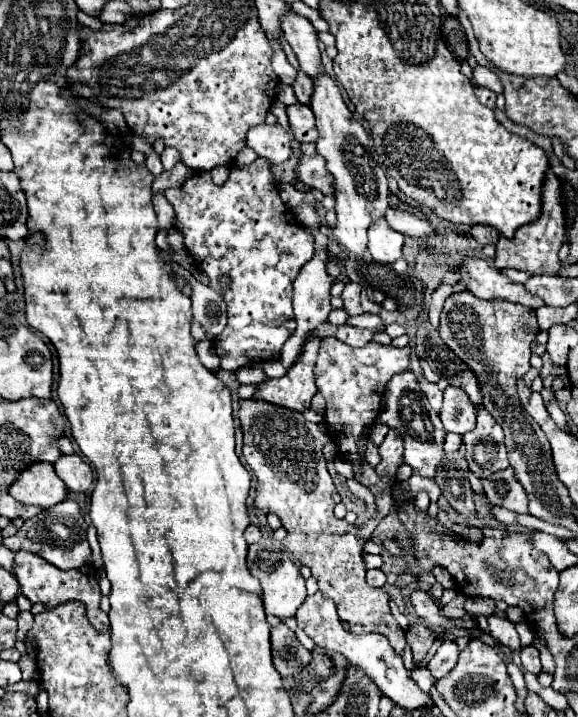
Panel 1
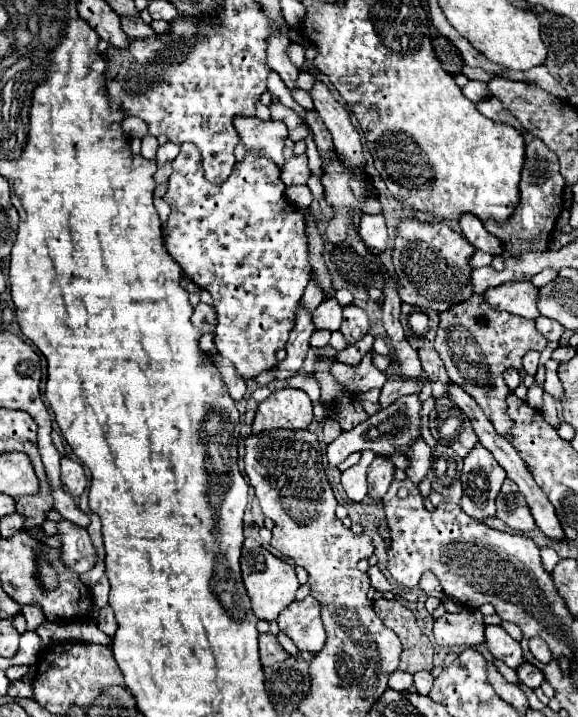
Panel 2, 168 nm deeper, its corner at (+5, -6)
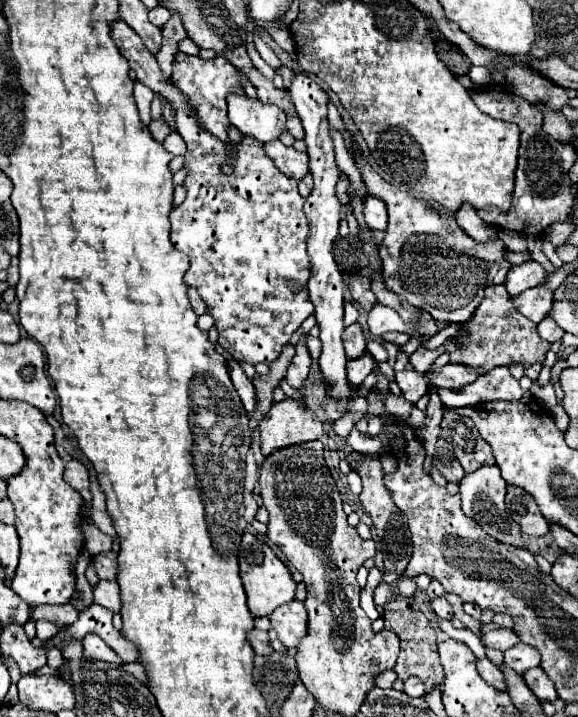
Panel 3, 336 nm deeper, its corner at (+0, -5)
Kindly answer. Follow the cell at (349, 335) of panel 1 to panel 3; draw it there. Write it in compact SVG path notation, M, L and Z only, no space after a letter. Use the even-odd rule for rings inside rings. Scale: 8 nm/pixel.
M366 353L360 359L350 359L348 367L346 367L348 369L348 381L358 387L366 379L366 375L372 371L372 367L374 367L374 359L370 357L370 353Z

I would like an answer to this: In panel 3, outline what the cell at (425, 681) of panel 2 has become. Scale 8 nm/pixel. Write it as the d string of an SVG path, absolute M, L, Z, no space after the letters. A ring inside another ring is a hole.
M408 677L406 681L404 681L404 689L402 689L408 697L424 697L424 685L422 685L422 681L418 679L418 677Z

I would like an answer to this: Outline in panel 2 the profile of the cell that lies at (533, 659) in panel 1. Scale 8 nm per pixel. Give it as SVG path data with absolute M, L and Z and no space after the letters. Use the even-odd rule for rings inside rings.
M521 662L521 666L517 668L517 676L521 680L521 684L529 686L529 688L537 688L543 682L543 672L539 668L535 668L531 662Z

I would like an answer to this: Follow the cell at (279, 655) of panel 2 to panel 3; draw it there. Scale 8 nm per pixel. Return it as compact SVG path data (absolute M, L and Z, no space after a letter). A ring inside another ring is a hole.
M250 629L250 633L246 635L254 653L256 655L270 655L272 653L272 647L270 647L270 639L268 639L268 633L266 631L260 631L260 629Z

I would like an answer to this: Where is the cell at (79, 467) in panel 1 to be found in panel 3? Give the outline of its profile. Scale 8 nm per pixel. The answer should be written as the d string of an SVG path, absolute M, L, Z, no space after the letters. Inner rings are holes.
M72 459L72 461L68 461L68 463L66 463L64 481L66 481L70 487L74 487L74 489L76 489L76 491L78 491L78 493L84 497L84 501L86 501L86 503L90 503L92 495L90 495L88 471L86 471L86 467L84 467L80 461Z

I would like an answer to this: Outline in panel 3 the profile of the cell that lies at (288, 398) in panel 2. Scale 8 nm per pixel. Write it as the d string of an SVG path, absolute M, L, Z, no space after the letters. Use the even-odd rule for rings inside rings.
M284 399L280 403L274 403L260 423L262 455L268 457L268 453L274 453L278 449L316 441L322 435L324 423L316 421L306 407L300 407L300 403Z

